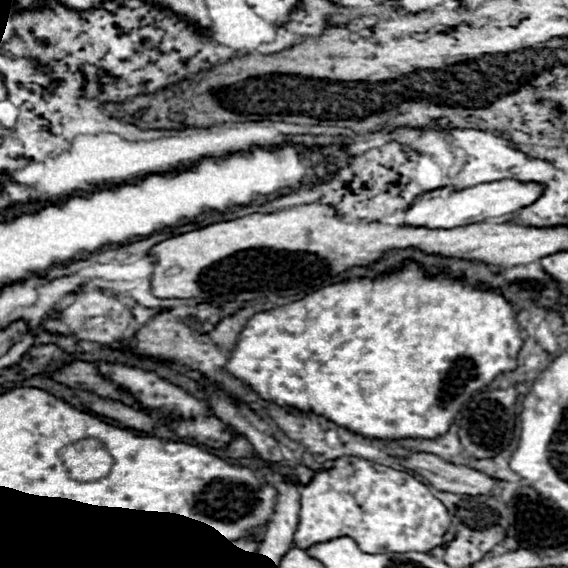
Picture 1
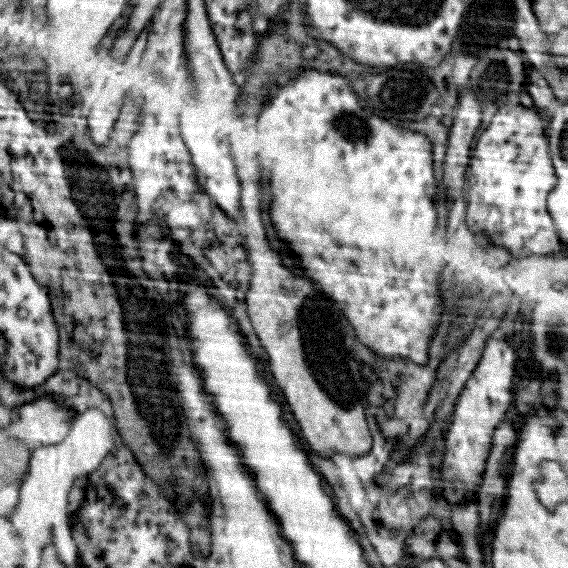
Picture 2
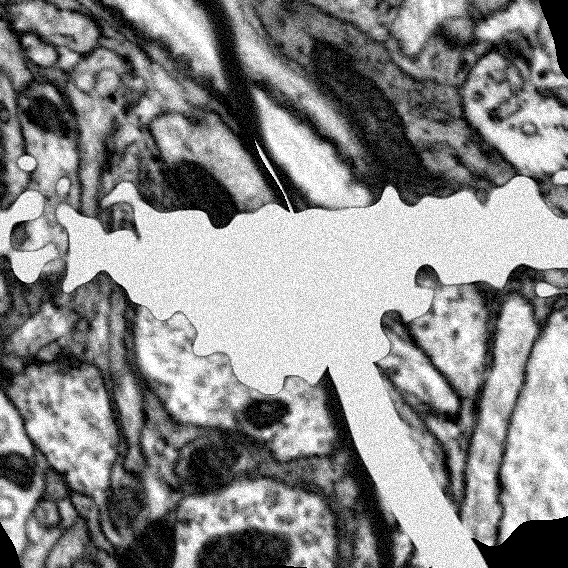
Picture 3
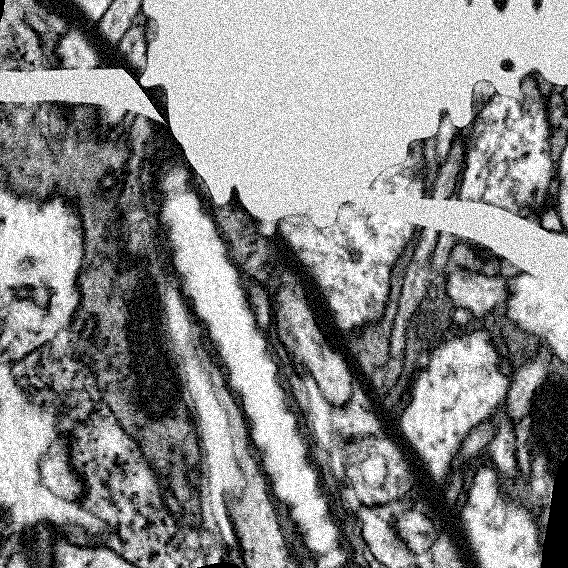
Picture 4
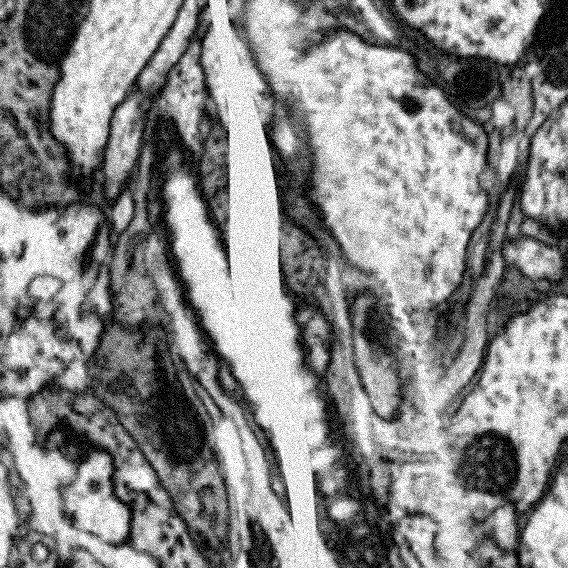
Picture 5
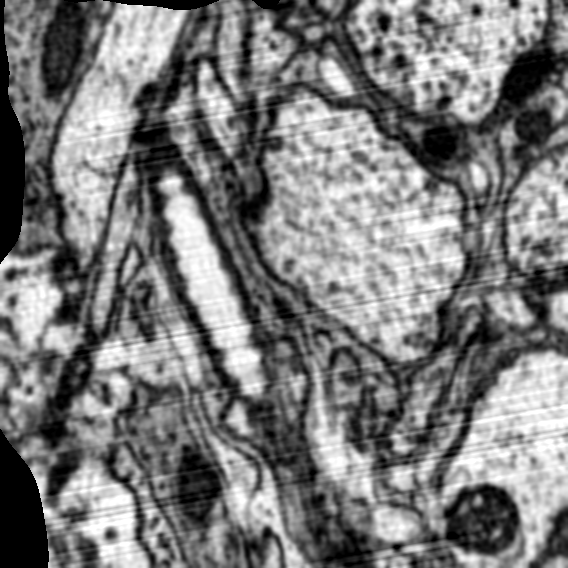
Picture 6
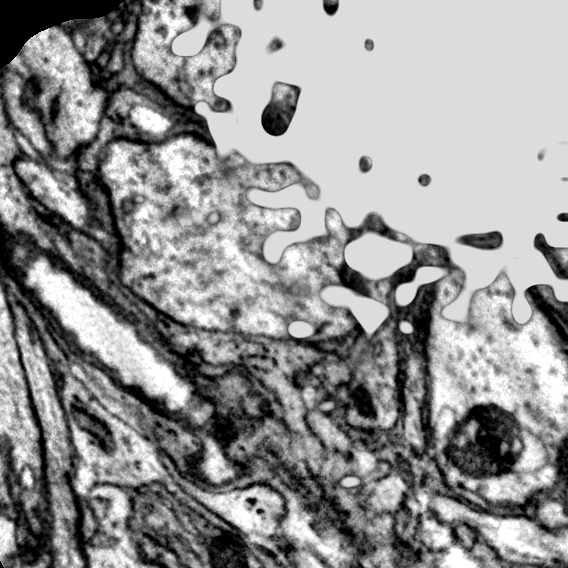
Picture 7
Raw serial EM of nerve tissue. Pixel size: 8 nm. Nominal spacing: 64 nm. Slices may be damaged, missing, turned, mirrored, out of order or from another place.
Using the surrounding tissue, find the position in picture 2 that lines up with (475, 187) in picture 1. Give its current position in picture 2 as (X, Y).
(197, 167)

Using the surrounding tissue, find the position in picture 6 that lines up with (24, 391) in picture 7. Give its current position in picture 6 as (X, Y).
(95, 258)

